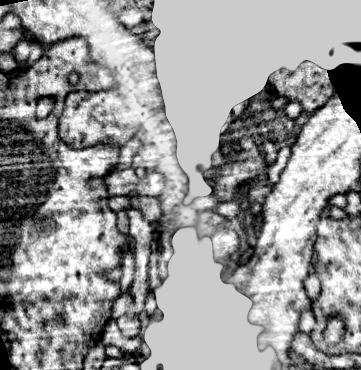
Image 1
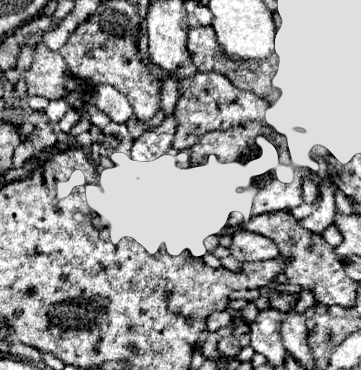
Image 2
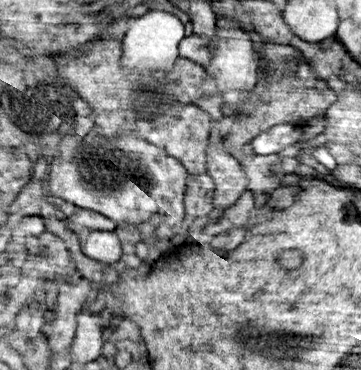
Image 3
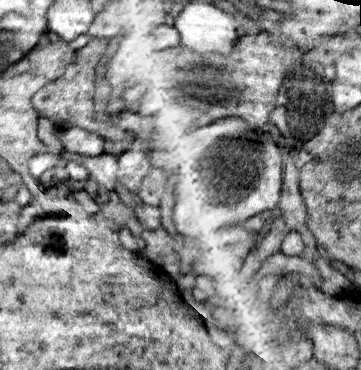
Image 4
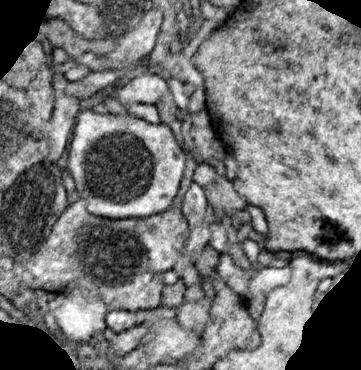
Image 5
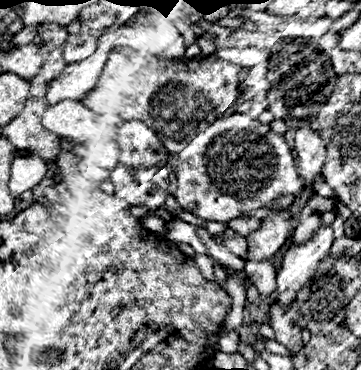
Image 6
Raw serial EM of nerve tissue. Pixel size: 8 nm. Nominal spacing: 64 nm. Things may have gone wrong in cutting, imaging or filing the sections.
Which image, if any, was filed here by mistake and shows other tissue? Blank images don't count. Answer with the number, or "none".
1

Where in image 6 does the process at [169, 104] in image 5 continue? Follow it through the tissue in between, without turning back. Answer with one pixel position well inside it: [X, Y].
[238, 246]

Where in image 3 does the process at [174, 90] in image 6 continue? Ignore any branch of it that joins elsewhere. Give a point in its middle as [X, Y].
[116, 98]

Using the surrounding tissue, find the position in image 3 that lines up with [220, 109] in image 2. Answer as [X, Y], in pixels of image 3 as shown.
[167, 135]

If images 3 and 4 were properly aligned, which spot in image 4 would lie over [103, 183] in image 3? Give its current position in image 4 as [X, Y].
[229, 187]

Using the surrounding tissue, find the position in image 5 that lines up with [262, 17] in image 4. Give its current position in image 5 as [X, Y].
[26, 302]

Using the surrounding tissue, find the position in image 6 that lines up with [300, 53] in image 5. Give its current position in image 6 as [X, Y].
[138, 337]

